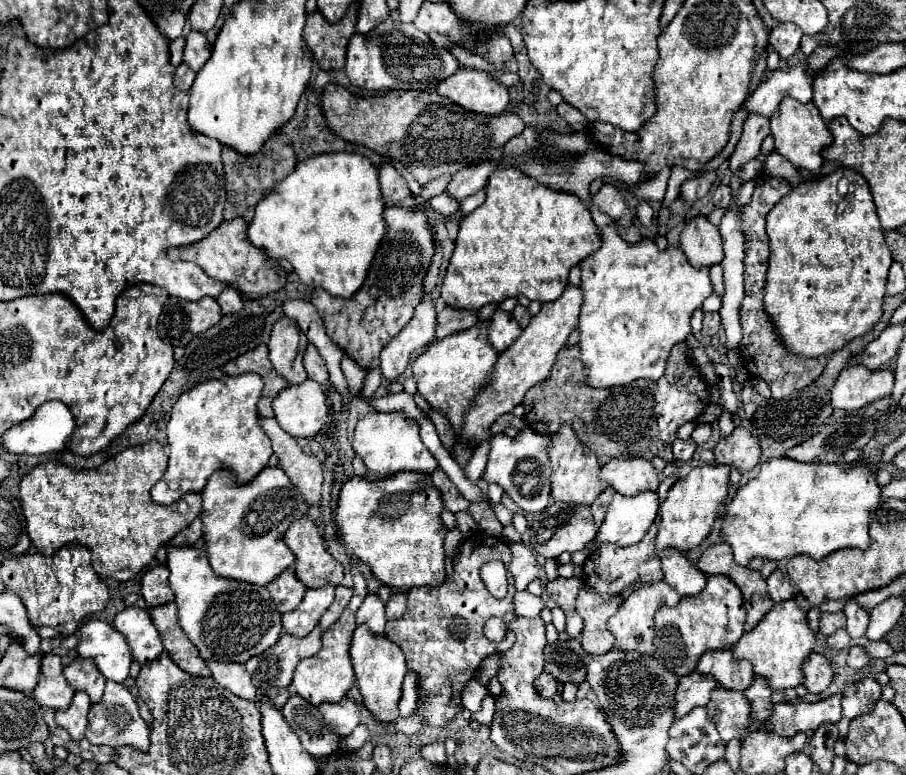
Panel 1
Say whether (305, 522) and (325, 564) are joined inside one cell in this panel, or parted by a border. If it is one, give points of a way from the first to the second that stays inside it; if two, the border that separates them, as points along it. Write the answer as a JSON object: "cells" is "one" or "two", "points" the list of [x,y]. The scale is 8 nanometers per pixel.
{"cells":"one","points":[[310,557]]}

